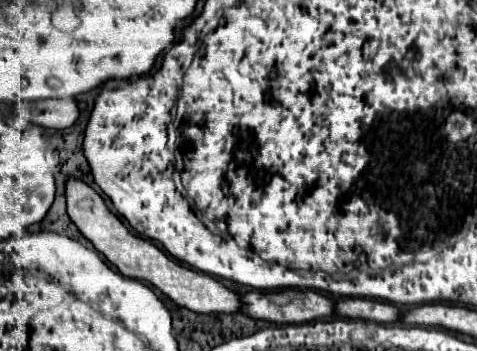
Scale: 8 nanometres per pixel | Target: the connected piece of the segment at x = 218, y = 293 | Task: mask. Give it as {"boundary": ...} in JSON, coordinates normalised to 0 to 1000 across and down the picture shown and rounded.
{"boundary":[[[143,513],[138,524],[138,575],[143,575],[143,615],[164,644],[164,655],[197,695],[197,707],[218,724],[247,769],[252,781],[285,798],[302,798],[319,815],[327,815],[335,832],[344,832],[352,849],[361,849],[373,872],[386,872],[403,889],[419,895],[499,895],[503,889],[503,838],[474,821],[465,803],[449,798],[444,786],[432,786],[415,769],[403,769],[373,741],[348,729],[335,707],[327,707],[314,684],[289,678],[277,667],[243,610],[235,610],[218,570],[176,519],[168,513]]]}

